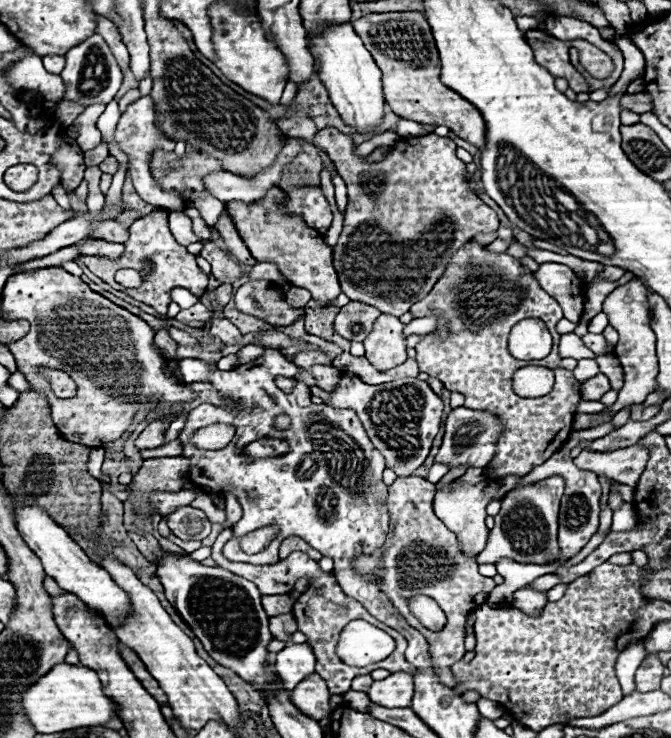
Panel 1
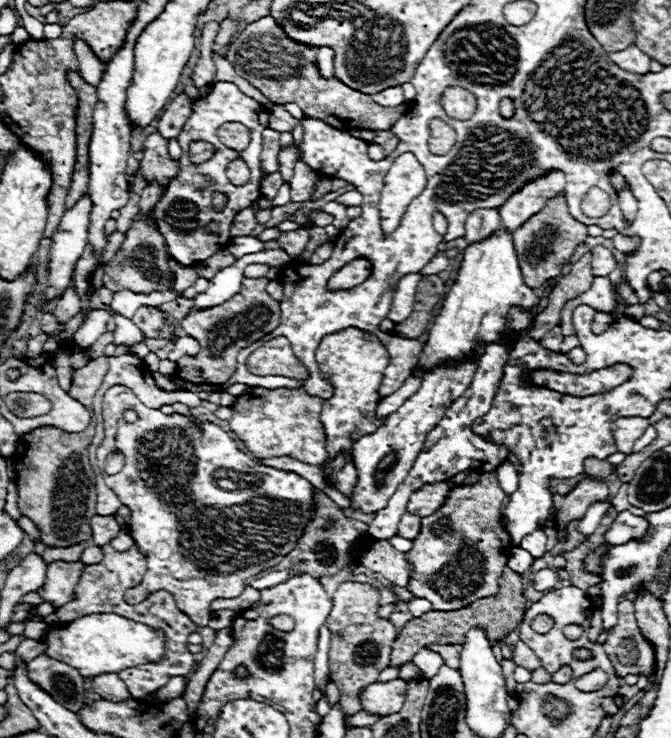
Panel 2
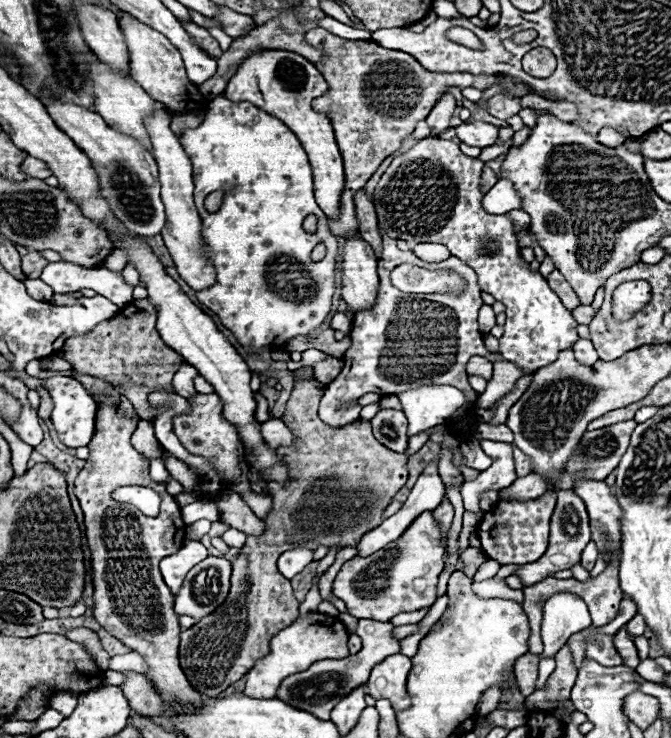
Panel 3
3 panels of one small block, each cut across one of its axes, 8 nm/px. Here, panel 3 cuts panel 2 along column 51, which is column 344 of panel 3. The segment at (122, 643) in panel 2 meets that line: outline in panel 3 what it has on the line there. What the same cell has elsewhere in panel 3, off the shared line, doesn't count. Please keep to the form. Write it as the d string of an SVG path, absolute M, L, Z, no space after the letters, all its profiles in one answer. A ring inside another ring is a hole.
M312 612L304 618L298 618L288 628L280 630L272 642L270 642L270 654L264 660L258 660L256 666L246 674L246 688L244 694L252 698L274 698L276 688L280 686L280 680L284 680L290 674L304 672L318 660L330 660L330 658L346 658L348 656L348 632L346 626L328 614Z

